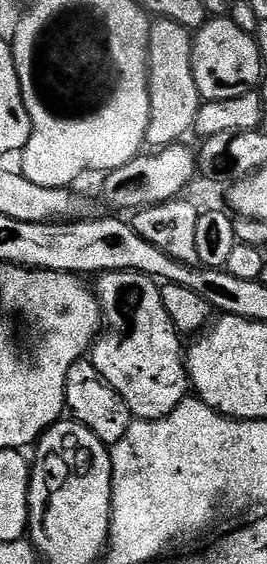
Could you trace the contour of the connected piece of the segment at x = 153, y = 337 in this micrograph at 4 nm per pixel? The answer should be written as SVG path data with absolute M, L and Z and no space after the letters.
M108 272L97 282L104 326L110 331L95 341L88 354L90 361L107 384L124 396L124 404L128 404L137 421L168 417L188 397L192 387L186 372L184 342L172 324L172 316L168 316L168 308L164 308L162 286L140 272Z

